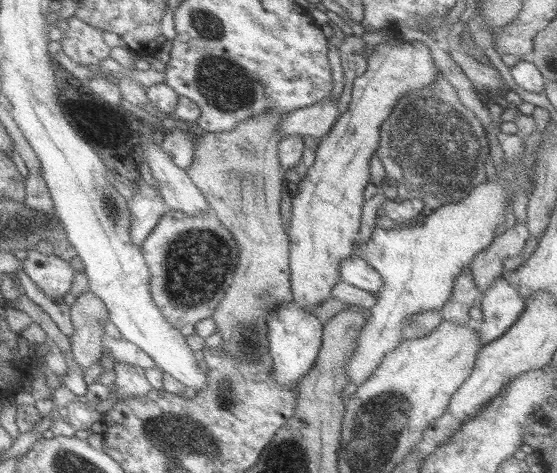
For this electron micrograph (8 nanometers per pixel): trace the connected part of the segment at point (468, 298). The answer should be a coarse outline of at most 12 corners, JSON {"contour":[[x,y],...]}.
{"contour":[[466,268],[456,277],[443,320],[472,323],[468,310],[481,295]]}

